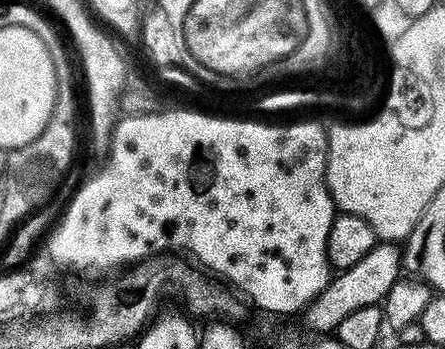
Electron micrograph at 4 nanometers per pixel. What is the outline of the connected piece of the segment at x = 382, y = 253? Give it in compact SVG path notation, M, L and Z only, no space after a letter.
M380 242L358 264L348 270L339 271L328 283L326 289L303 311L302 318L308 321L307 329L312 332L332 332L350 316L350 312L358 312L358 308L380 306L388 297L390 288L402 278L402 250L399 245Z

